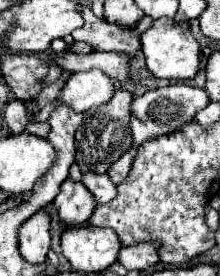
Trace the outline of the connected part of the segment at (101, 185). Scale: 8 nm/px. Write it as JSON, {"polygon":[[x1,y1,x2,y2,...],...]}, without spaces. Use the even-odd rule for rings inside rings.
{"polygon":[[85,173,81,183,93,193,97,203,107,203,117,195,117,187,109,179,109,175,97,175,97,173]]}

